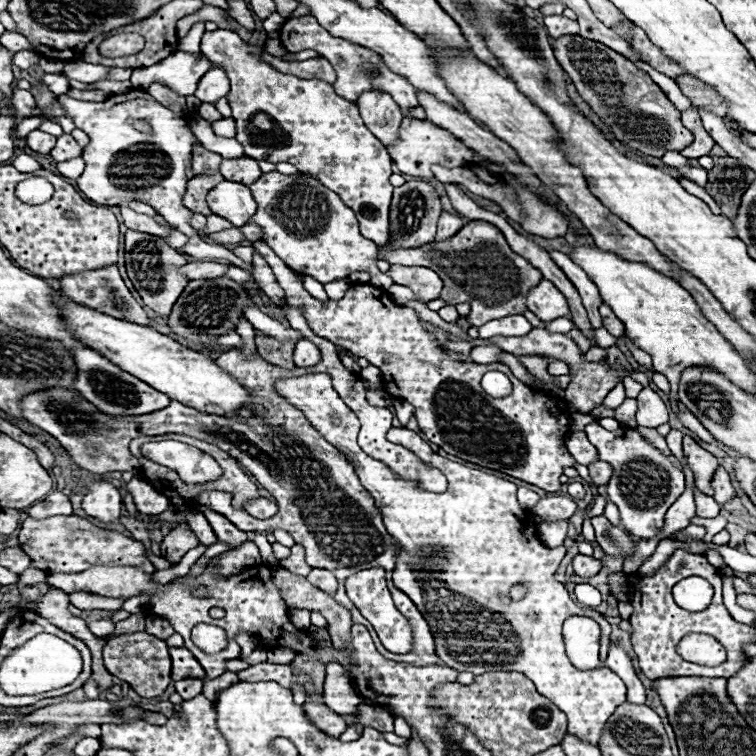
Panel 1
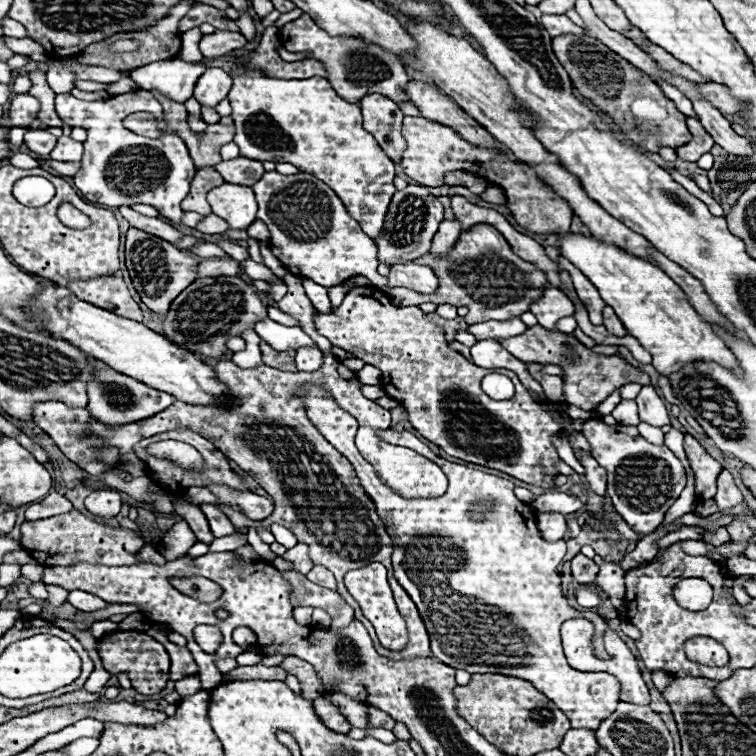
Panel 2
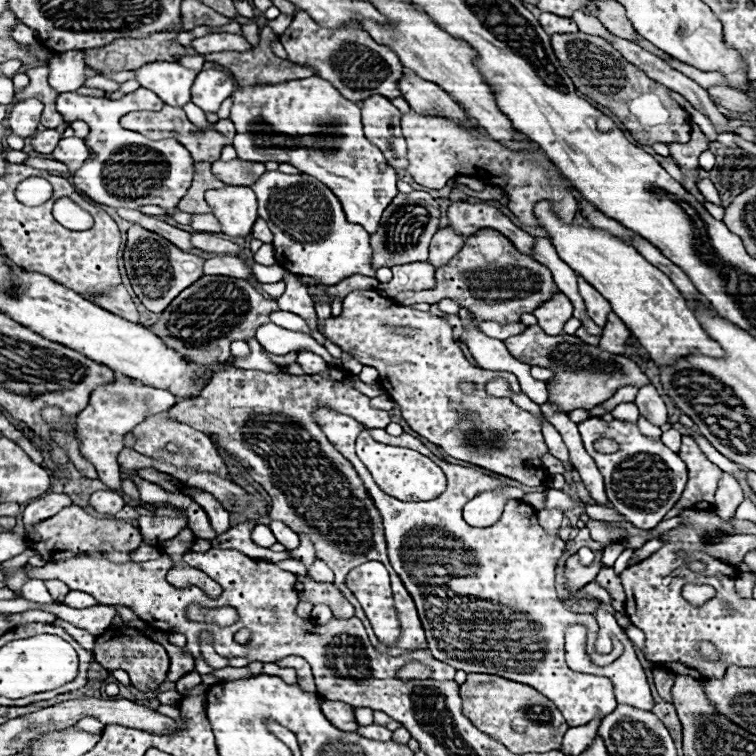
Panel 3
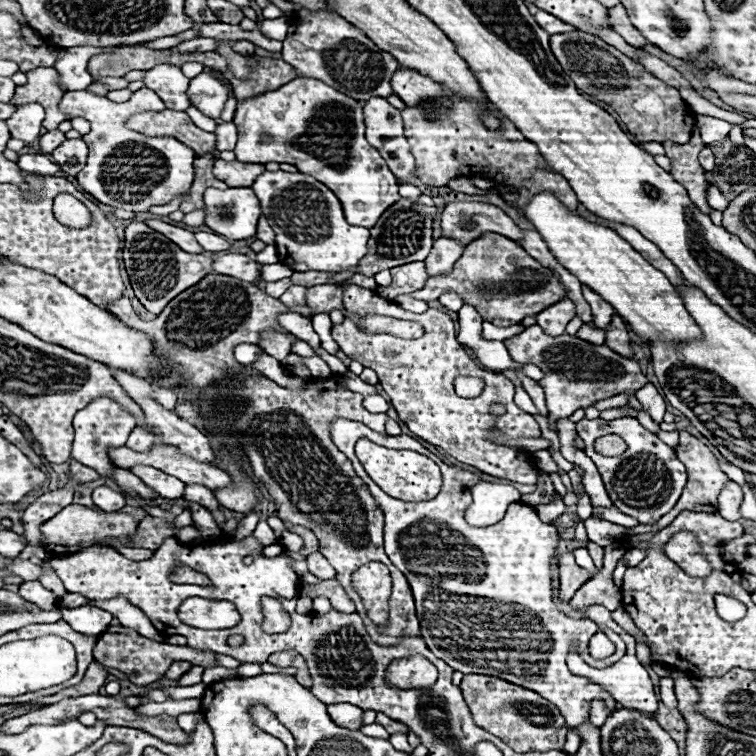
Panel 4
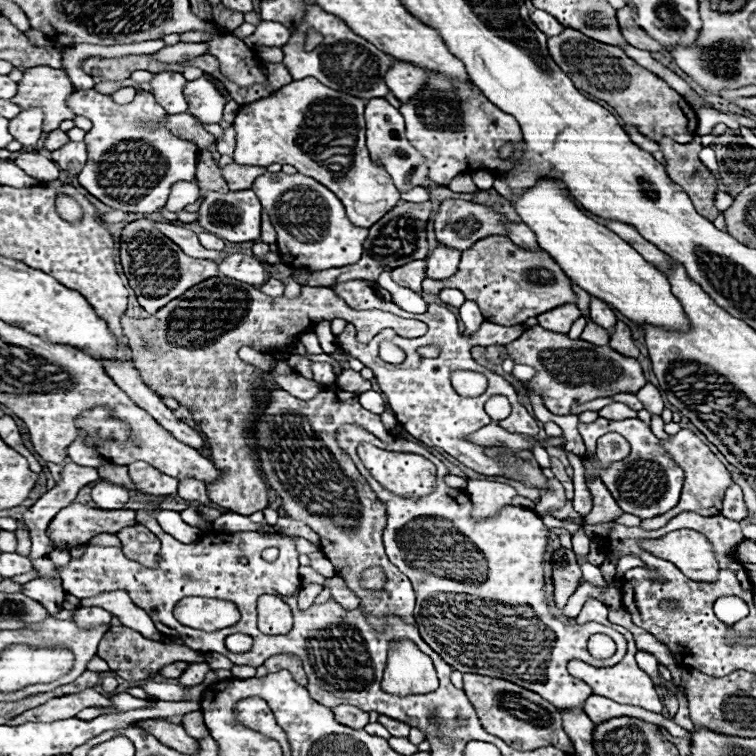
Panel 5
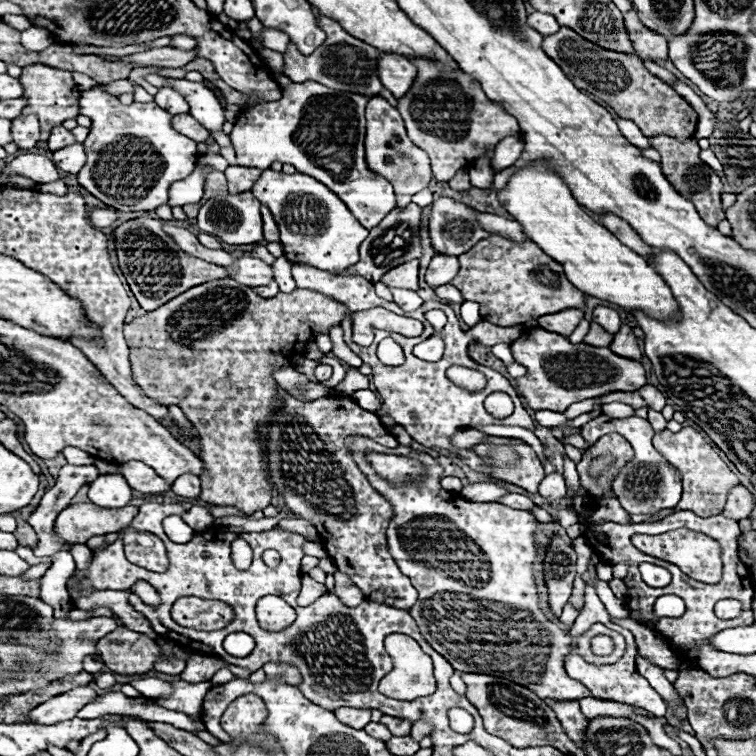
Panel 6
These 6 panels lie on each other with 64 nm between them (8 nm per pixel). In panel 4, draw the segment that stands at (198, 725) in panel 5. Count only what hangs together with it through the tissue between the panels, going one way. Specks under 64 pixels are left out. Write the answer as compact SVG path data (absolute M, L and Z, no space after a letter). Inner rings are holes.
M184 713L176 717L178 725L187 733L195 730L198 716L196 713Z

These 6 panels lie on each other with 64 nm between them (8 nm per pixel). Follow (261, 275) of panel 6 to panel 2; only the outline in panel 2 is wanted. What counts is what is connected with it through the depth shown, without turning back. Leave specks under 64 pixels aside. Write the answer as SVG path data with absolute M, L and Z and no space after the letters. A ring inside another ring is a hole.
M212 258L198 262L198 278L218 278L218 276L236 276L240 266L232 258Z

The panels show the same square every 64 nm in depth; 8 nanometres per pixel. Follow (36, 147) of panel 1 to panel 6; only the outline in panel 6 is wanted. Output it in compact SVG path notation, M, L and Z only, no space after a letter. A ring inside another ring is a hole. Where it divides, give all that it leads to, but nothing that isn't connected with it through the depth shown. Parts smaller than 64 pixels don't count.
M64 126L52 128L48 138L48 150L54 152L54 148L64 148L66 144L74 144L74 136L70 134L70 130L66 130Z

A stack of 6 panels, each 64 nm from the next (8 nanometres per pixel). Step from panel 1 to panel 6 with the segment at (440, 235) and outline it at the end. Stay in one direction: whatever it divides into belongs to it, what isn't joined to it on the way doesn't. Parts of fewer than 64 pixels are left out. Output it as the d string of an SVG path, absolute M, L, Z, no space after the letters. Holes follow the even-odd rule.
M434 254L424 278L432 286L442 286L448 284L456 274L458 274L458 256Z

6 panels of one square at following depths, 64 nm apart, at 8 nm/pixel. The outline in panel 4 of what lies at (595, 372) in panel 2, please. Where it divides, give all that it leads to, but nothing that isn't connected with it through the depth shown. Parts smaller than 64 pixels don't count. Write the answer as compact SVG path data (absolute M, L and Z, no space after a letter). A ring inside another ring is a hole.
M536 324L536 326L530 326L526 328L522 334L518 336L512 336L508 340L504 340L510 356L514 362L520 362L520 364L534 364L538 366L542 372L544 372L544 378L540 380L540 386L544 388L546 392L546 404L548 404L549 411L549 424L552 430L557 431L554 427L554 421L558 418L566 418L570 416L574 410L578 408L588 408L592 404L596 404L598 400L604 400L604 398L610 398L614 394L620 394L620 392L634 392L638 388L642 388L648 382L648 378L642 374L640 370L640 364L632 358L624 358L616 352L612 352L610 348L606 346L594 346L590 342L584 342L576 336L568 336L568 334L562 334L562 336L548 336L544 334L544 330Z

